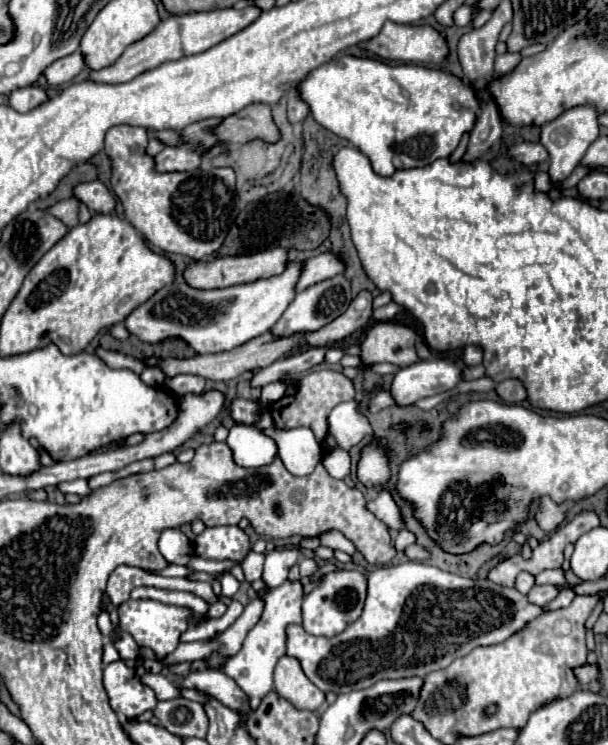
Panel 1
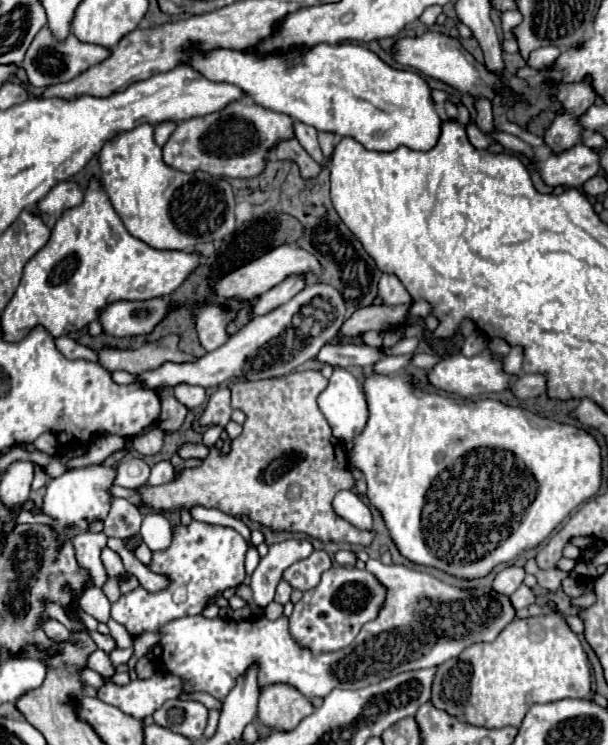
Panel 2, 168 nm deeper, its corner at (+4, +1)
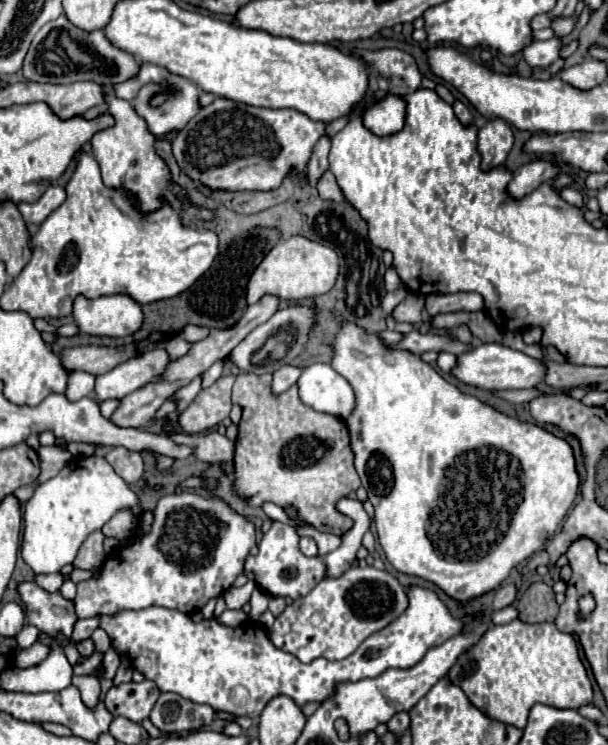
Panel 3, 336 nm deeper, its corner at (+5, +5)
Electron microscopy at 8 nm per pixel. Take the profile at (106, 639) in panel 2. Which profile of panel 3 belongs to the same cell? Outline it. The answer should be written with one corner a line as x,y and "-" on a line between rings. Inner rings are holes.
74,457
56,477
48,479
46,483
38,485
34,495
24,505
24,539
22,539
22,557
24,561
34,569
36,575
50,575
60,571
60,567
74,561
78,547
84,543
84,539
96,531
102,529
102,525
122,507
132,507
136,515
140,515
138,497
130,491
130,487
124,483
120,475
112,469
112,465
100,457

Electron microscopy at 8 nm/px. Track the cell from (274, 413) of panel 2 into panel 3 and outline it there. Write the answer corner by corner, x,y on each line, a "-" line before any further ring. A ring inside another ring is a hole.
242,373
236,377
234,389
232,389
232,403
242,407
242,419
238,425
232,489
238,497
242,497
252,507
262,507
268,501
280,507
294,507
296,519
310,523
318,531
344,535
352,527
352,521
340,515
334,509
334,503
338,497
344,497
346,493
352,493
360,487
360,477
352,463
354,457
350,451
350,435
346,429
346,423
326,413
308,409
308,405
300,401
296,393
296,385
292,385
284,393
274,393
270,385
272,385
270,373
266,375

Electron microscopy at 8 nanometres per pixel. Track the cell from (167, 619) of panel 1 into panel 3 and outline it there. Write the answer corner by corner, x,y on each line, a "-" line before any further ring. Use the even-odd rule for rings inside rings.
182,491
180,495
166,495
158,501
156,509
154,509
154,525
152,525
152,531
148,535
144,533
138,533
134,543
132,545
124,545
124,547
118,547
116,551
112,551
104,565
102,565
102,571
100,571
100,577
98,579
88,579
88,581
82,581
78,583
78,595
74,599
74,609
76,609
76,615
78,617
92,617
96,613
100,615
116,615
120,611
126,611
126,609
146,609
146,607
152,607
152,605
158,605
158,607
166,607
166,609
176,609
176,611
182,611
182,613
194,613
194,611
200,611
212,597
216,595
222,595
226,589
232,587
232,583
236,581
236,577
244,571
244,559
250,551
250,547
256,545
256,535
254,535
254,525
250,521
246,521
242,515
234,513
222,499
204,499
200,495
194,495
194,493
188,493
188,491

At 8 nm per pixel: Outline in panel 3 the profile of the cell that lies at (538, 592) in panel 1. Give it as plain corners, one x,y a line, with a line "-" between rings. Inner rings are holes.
502,585
498,591
496,591
496,597
494,597
494,609
504,609
508,605
512,605
514,601
518,599
518,589
516,585

